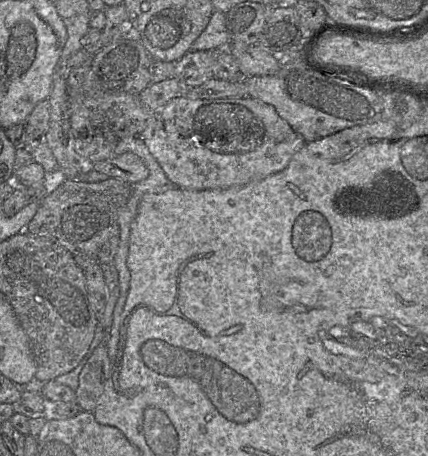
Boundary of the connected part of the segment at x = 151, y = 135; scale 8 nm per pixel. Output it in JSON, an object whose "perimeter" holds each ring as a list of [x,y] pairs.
{"perimeter":[[[178,96],[170,100],[159,110],[150,114],[148,123],[142,132],[142,136],[150,153],[157,160],[168,179],[178,187],[187,190],[227,189],[230,187],[244,186],[251,182],[262,180],[272,174],[284,170],[288,166],[293,155],[306,144],[302,135],[295,132],[290,124],[279,116],[272,105],[251,97],[204,100],[189,99],[185,96]]]}

